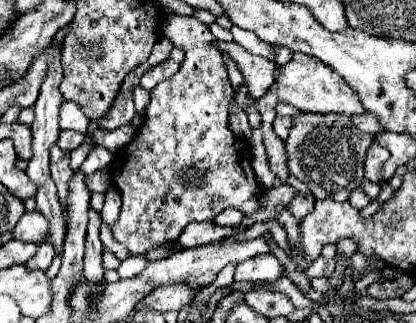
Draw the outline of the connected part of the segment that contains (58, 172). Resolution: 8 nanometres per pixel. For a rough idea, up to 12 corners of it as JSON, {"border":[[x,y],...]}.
{"border":[[57,144],[51,148],[51,178],[61,206],[67,202],[69,152]]}

